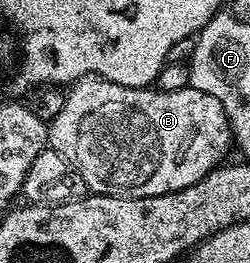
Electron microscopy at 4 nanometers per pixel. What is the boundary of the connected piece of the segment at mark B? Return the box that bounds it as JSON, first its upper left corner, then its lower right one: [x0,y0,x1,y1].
[48,75,231,198]

